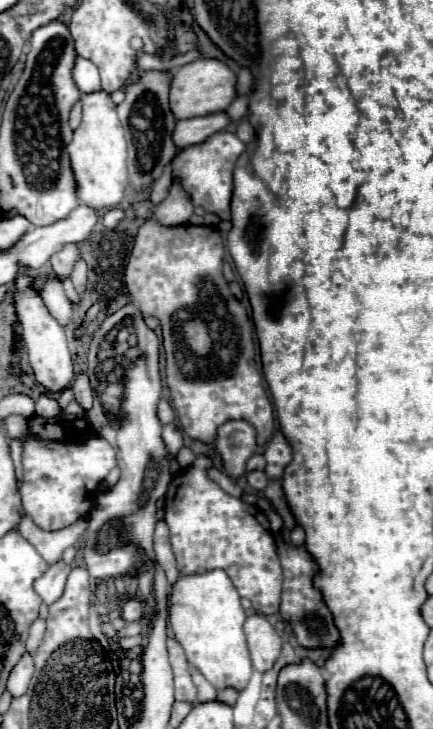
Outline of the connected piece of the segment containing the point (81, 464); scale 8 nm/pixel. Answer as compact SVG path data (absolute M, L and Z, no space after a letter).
M81 433L69 441L43 441L27 439L23 449L23 487L21 501L23 511L45 531L57 531L79 517L85 517L95 501L99 483L115 467L113 447L97 433Z

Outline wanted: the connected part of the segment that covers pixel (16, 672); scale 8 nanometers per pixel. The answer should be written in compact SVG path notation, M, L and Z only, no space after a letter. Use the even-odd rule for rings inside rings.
M25 653L25 655L21 657L21 661L13 667L11 675L9 675L7 691L9 691L13 697L25 695L31 675L33 675L33 657L31 657L29 653Z

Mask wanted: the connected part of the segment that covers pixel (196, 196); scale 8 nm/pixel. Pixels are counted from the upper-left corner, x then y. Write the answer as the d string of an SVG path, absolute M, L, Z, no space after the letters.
M219 131L211 135L205 143L187 147L173 161L173 175L181 179L185 191L189 193L195 205L205 207L209 213L215 213L219 219L229 219L229 203L233 193L233 167L237 157L245 151L245 143L231 131Z

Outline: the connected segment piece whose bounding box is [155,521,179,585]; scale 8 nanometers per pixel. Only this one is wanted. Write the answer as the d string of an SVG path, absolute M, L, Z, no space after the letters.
M159 521L155 525L155 557L161 569L165 571L167 581L173 585L179 579L179 571L175 567L175 557L169 543L169 527L165 525L165 521Z

